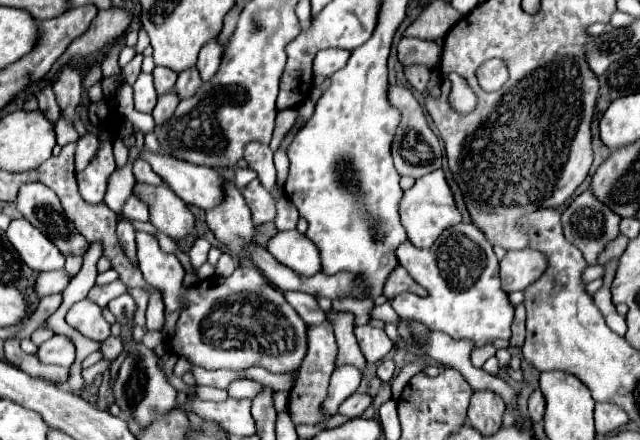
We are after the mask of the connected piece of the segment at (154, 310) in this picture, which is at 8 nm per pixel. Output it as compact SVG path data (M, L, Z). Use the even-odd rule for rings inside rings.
M155 290L151 294L151 302L147 308L147 330L161 330L163 328L163 312L165 312L165 306L163 306L161 294Z

